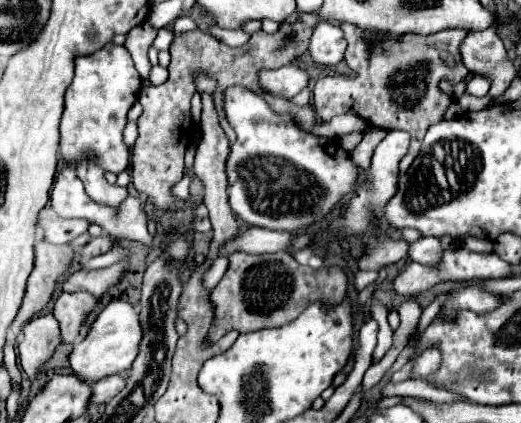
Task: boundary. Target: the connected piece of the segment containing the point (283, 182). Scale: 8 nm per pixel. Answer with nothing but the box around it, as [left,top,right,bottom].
[224,85,358,231]

